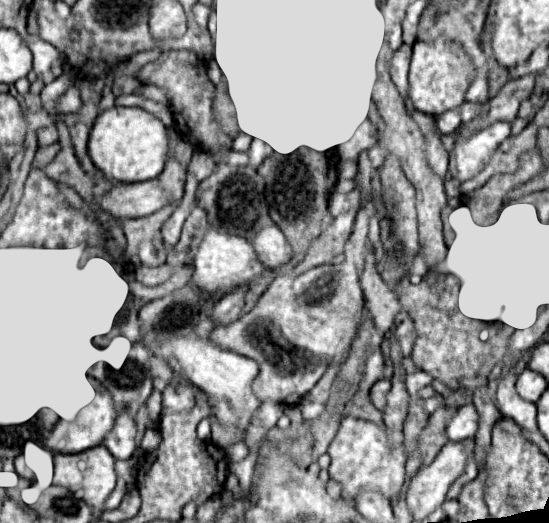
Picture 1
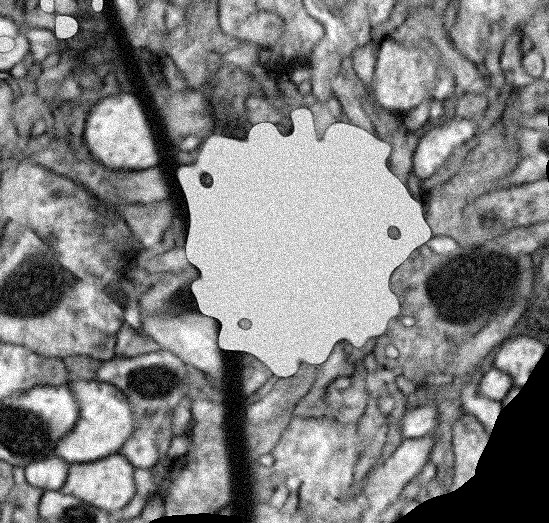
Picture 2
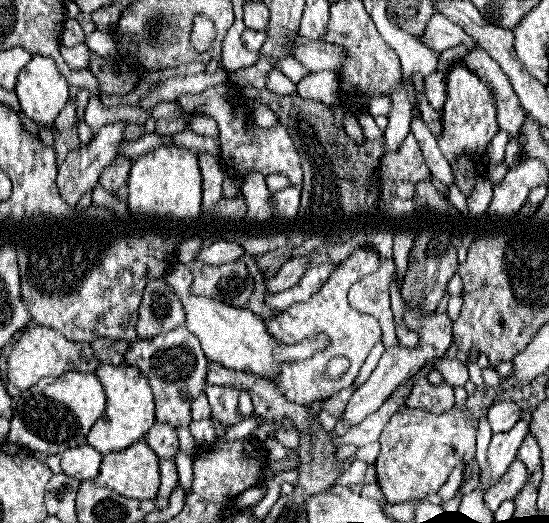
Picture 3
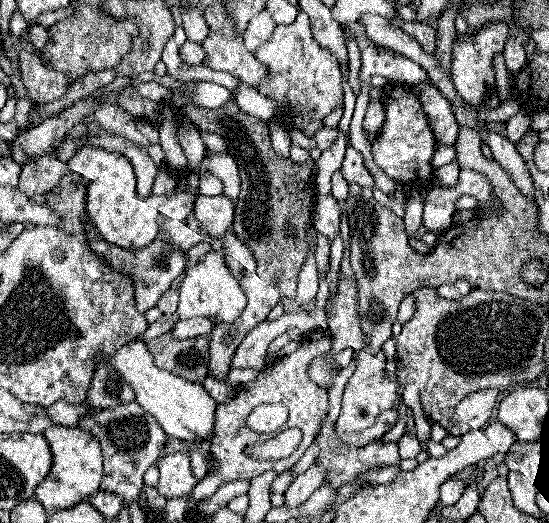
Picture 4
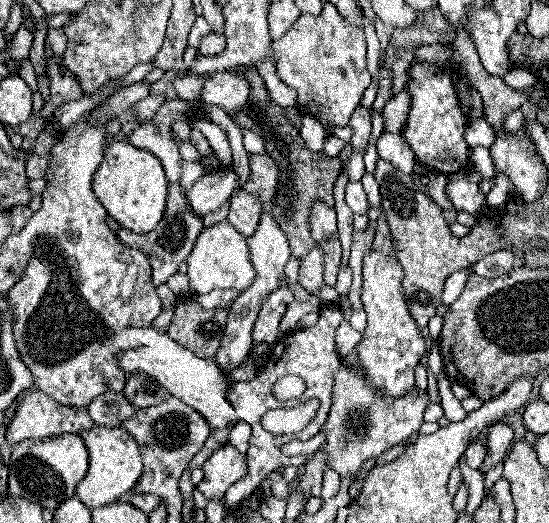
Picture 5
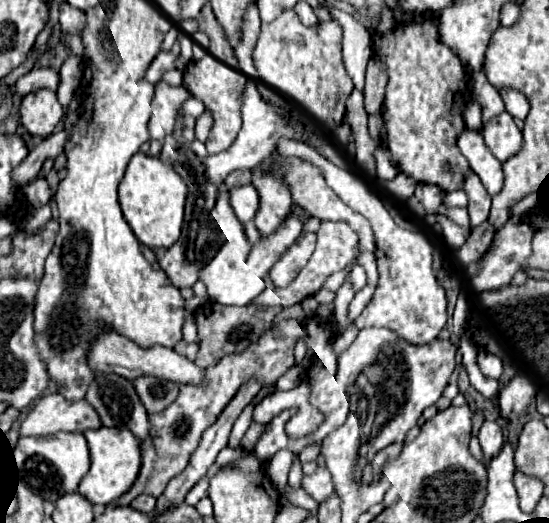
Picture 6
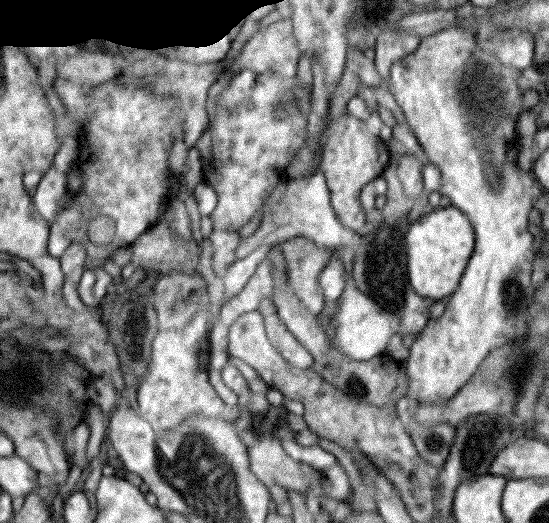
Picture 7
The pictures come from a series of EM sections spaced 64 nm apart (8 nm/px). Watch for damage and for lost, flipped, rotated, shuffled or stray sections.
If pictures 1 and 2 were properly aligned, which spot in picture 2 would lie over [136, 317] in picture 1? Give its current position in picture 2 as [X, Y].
[136, 304]

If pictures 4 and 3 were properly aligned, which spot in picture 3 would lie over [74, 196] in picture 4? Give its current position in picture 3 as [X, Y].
[112, 193]

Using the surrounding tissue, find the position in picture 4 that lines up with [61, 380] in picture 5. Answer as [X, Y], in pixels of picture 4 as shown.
[24, 377]

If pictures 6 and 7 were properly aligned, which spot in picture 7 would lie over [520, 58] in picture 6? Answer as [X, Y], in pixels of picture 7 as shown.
[30, 125]

